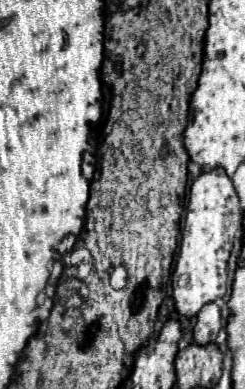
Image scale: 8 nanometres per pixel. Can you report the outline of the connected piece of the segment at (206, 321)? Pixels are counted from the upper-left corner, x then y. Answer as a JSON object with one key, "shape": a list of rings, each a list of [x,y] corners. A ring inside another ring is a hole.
{"shape":[[[212,302],[206,304],[198,316],[196,316],[196,326],[194,326],[194,342],[198,346],[206,346],[216,342],[218,332],[222,330],[222,320],[220,320],[220,308]]]}

